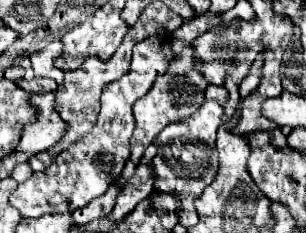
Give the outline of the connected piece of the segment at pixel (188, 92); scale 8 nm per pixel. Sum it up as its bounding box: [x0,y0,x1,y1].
[130,47,208,165]

